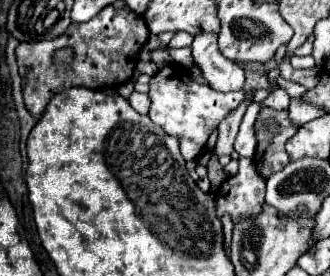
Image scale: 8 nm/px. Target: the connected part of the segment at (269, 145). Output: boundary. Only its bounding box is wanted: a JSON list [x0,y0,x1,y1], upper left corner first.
[254,108,298,178]

